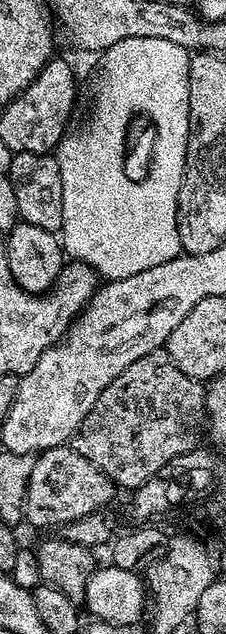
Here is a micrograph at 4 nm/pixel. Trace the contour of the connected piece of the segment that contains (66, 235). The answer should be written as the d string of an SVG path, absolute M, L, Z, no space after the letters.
M137 37L123 39L112 45L107 51L107 57L109 57L111 64L121 65L121 73L101 73L98 75L97 90L93 93L93 110L89 113L89 126L86 129L75 130L76 128L74 128L72 131L66 132L55 150L55 156L59 163L59 175L63 179L63 223L59 230L59 240L70 258L89 265L106 282L139 275L139 271L147 271L147 267L159 267L159 263L167 263L182 252L177 230L177 204L179 203L181 184L185 178L185 152L189 135L189 62L185 59L175 61L175 57L184 58L186 56L187 50L183 47L172 46L166 57L165 52L167 52L167 46L163 39Z

